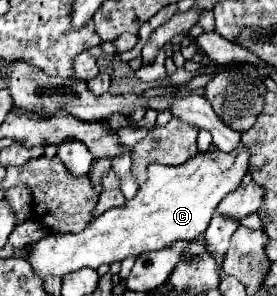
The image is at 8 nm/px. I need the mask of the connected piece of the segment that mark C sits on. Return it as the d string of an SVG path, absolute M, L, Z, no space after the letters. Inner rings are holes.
M239 144L239 148L231 154L217 150L215 160L209 158L209 154L197 154L179 166L151 164L147 168L147 182L137 190L129 204L93 218L81 232L67 236L49 234L39 242L29 244L23 258L31 264L33 274L39 280L45 280L47 276L63 278L81 268L97 270L103 264L113 264L129 256L141 256L143 252L167 248L167 244L181 238L193 240L207 230L219 200L239 188L241 178L247 174L247 166L249 152L243 148L243 144Z

